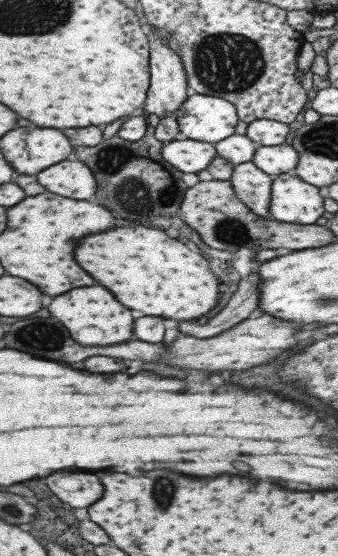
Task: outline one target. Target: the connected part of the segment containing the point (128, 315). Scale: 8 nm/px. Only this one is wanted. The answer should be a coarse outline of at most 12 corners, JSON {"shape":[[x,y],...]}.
{"shape":[[101,285],[49,309],[85,347],[135,335],[133,311]]}

